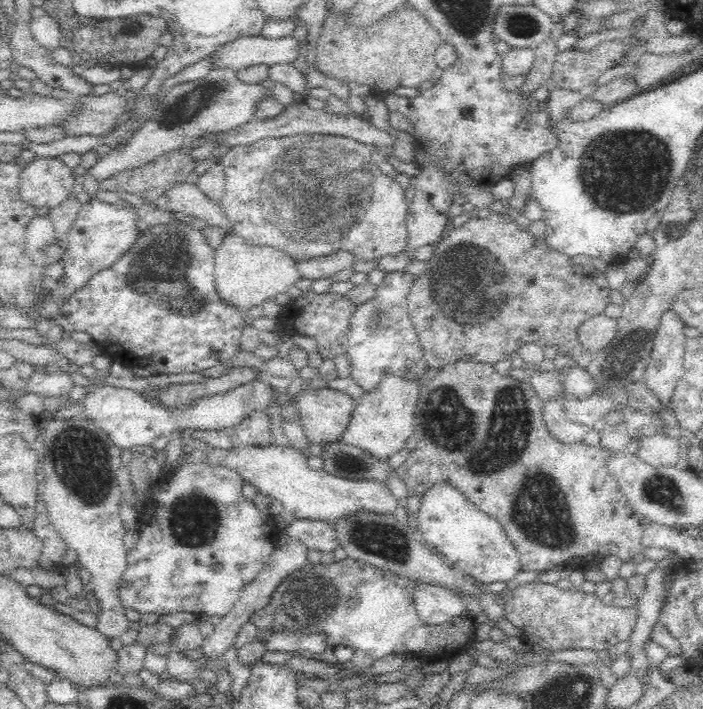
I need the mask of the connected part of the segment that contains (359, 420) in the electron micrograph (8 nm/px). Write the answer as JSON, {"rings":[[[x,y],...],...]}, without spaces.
{"rings":[[[430,368],[422,380],[406,380],[398,375],[386,376],[376,390],[362,394],[355,401],[341,440],[378,460],[387,460],[400,452],[405,447],[406,440],[414,435],[414,415],[420,387],[428,384],[438,374],[439,370]]]}

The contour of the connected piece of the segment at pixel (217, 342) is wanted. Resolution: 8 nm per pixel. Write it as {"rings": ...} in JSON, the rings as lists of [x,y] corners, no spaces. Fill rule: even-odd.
{"rings":[[[178,221],[166,225],[158,226],[156,229],[147,231],[142,234],[134,243],[134,246],[126,251],[110,268],[98,272],[90,280],[86,286],[78,289],[71,294],[71,297],[60,303],[60,310],[56,315],[56,323],[62,326],[64,331],[74,332],[81,331],[92,336],[92,340],[97,344],[101,354],[110,357],[114,363],[120,363],[124,367],[131,369],[132,367],[152,367],[160,374],[179,374],[202,372],[216,365],[225,365],[230,358],[233,358],[242,352],[238,345],[240,342],[240,329],[246,325],[244,319],[244,311],[240,311],[234,307],[228,307],[221,300],[215,291],[213,281],[213,266],[215,259],[215,250],[202,237],[202,232],[192,226]]]}

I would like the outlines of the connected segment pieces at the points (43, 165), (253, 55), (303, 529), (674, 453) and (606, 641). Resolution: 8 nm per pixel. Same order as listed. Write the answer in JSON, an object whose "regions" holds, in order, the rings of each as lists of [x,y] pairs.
{"regions":[[[[36,156],[20,172],[19,193],[36,208],[51,209],[72,194],[77,182],[79,179],[60,158]]],[[[261,34],[248,35],[215,46],[205,59],[211,64],[210,71],[220,68],[239,71],[249,66],[290,62],[294,58],[292,50],[296,54],[296,48],[292,48],[292,35],[280,40],[270,40]]],[[[294,518],[294,522],[286,526],[286,534],[302,541],[308,550],[333,552],[339,547],[336,527],[329,522]]],[[[654,434],[638,443],[639,459],[654,468],[674,466],[679,460],[678,438]]],[[[541,581],[514,584],[509,607],[503,612],[505,620],[521,630],[521,637],[529,637],[541,650],[550,653],[565,650],[608,650],[617,643],[626,642],[637,622],[635,608],[605,605],[594,593],[585,594],[580,588],[562,590],[554,584]]]]}

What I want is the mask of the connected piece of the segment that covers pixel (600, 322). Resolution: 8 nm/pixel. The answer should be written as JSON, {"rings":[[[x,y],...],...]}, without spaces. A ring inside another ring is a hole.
{"rings":[[[606,313],[591,316],[578,328],[578,340],[586,350],[593,355],[602,350],[615,337],[617,320]]]}

